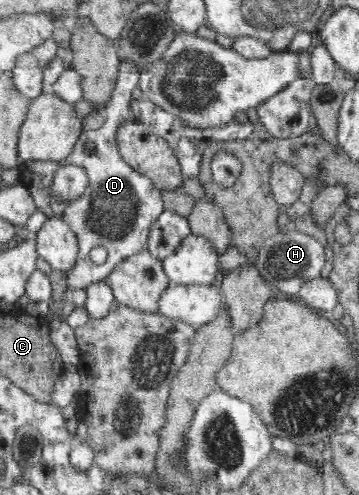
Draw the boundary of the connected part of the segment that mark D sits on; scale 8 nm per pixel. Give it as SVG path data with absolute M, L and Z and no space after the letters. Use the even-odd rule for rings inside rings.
M129 60L121 62L115 89L111 94L111 99L105 105L105 111L107 113L105 113L105 123L103 123L101 129L95 129L95 131L87 130L85 133L82 131L71 153L65 159L59 159L58 162L31 161L31 163L22 164L20 183L32 195L36 209L45 212L46 217L50 215L61 216L75 232L78 239L78 254L76 255L75 265L67 272L69 292L66 299L71 298L71 291L74 289L83 288L85 290L90 283L107 280L107 277L115 270L115 267L118 267L119 263L127 256L139 253L140 251L148 251L148 235L151 233L151 227L153 227L153 223L155 223L157 217L163 211L166 211L163 206L163 198L161 198L161 190L154 185L151 179L135 171L122 158L116 142L116 134L119 127L133 120L130 114L131 91L135 89L138 82L139 72L135 68L134 63ZM89 141L95 147L93 154L85 153L85 149L83 148ZM61 167L81 167L87 174L87 187L82 191L80 196L72 200L57 198L53 194L53 190L51 190L51 183L55 179L55 171L59 171Z

